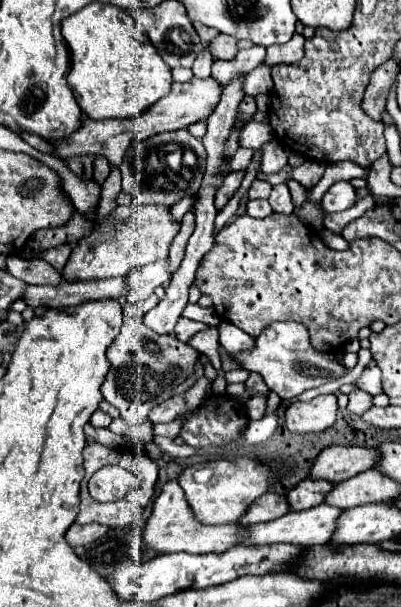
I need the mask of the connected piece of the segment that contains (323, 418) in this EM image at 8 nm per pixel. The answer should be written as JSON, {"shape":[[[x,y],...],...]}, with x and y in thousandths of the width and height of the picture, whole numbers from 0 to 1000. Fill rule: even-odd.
{"shape":[[[798,651],[773,664],[738,661],[713,674],[713,703],[728,713],[793,713],[833,700],[838,680],[838,651]]]}

